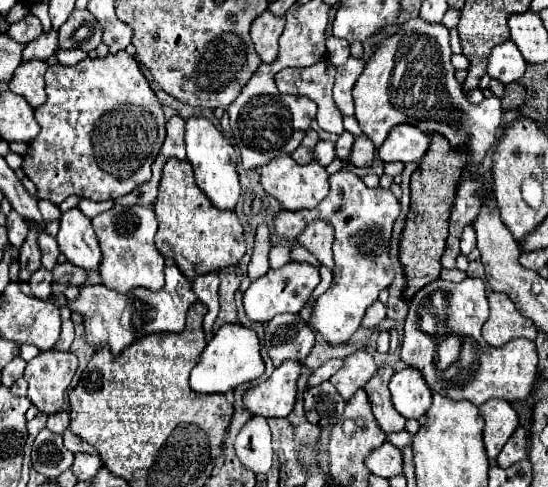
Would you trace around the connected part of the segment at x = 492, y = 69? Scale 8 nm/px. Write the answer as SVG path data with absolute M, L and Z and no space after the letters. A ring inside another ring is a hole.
M509 40L491 50L489 64L487 64L487 74L503 84L511 84L523 78L527 68L527 62L523 60L521 52L517 46Z

